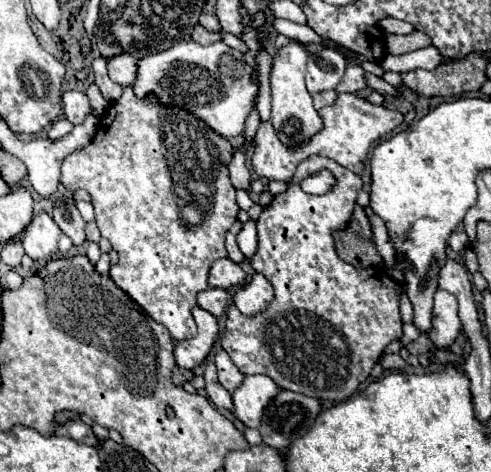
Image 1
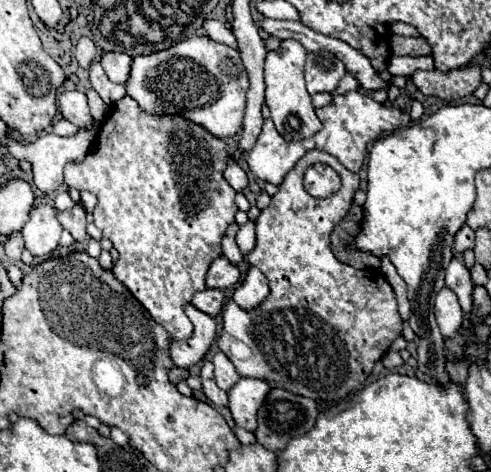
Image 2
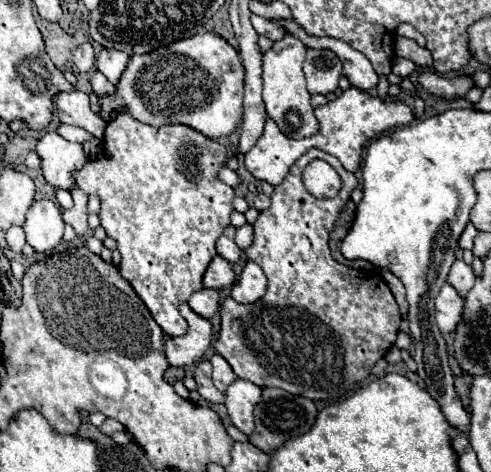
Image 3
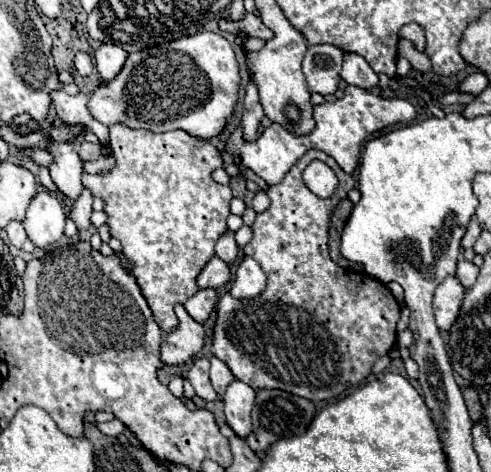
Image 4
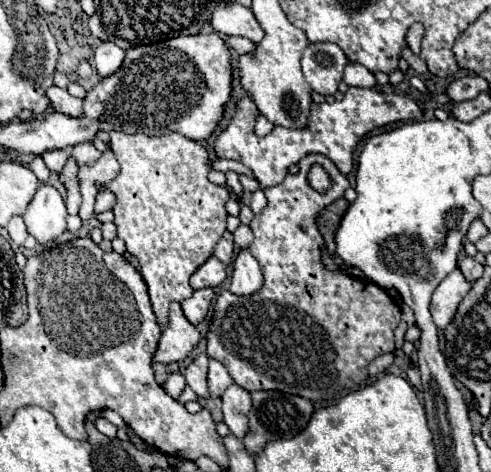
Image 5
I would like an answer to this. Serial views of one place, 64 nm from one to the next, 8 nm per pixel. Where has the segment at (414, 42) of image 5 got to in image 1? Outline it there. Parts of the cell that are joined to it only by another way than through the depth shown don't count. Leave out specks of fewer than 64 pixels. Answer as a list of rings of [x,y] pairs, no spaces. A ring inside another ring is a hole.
[[[384,18],[380,22],[380,26],[390,32],[390,34],[412,34],[414,32],[414,26],[408,24],[408,22],[402,22],[402,20],[396,20],[396,18]]]

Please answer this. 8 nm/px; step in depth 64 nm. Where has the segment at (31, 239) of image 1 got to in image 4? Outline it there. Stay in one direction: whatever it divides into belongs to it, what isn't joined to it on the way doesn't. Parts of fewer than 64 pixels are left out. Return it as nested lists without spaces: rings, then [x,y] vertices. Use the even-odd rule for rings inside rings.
[[[40,190],[28,210],[26,210],[26,218],[24,218],[24,228],[28,238],[40,246],[46,248],[54,242],[58,242],[64,234],[64,224],[66,224],[66,206],[64,202],[54,196],[50,190]]]

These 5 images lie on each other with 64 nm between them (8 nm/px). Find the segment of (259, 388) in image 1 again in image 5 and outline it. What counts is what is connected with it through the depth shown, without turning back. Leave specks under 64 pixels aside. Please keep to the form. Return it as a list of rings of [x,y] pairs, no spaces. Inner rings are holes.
[[[232,384],[226,388],[222,394],[222,412],[224,412],[224,422],[230,428],[230,434],[236,438],[244,438],[248,432],[248,410],[252,406],[250,394],[240,388],[238,384]]]

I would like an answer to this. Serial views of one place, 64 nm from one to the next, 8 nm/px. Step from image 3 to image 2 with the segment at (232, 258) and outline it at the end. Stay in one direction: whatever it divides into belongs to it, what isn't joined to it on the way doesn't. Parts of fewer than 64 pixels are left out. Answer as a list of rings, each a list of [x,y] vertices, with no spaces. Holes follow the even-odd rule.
[[[230,224],[228,230],[226,230],[226,234],[224,234],[224,238],[222,238],[222,254],[224,254],[224,258],[228,258],[232,264],[238,264],[238,262],[244,258],[242,252],[238,250],[236,242],[234,242],[234,236],[236,236],[238,228],[240,228],[238,224]]]

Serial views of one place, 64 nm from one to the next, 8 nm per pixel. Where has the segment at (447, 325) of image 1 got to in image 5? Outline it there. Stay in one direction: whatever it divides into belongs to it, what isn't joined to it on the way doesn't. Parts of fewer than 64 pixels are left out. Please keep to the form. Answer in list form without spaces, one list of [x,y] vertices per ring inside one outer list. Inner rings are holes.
[[[456,268],[438,284],[430,302],[430,314],[436,328],[444,330],[452,322],[452,316],[456,314],[460,300],[470,292],[470,288],[472,288],[472,282],[464,278],[460,268]]]

